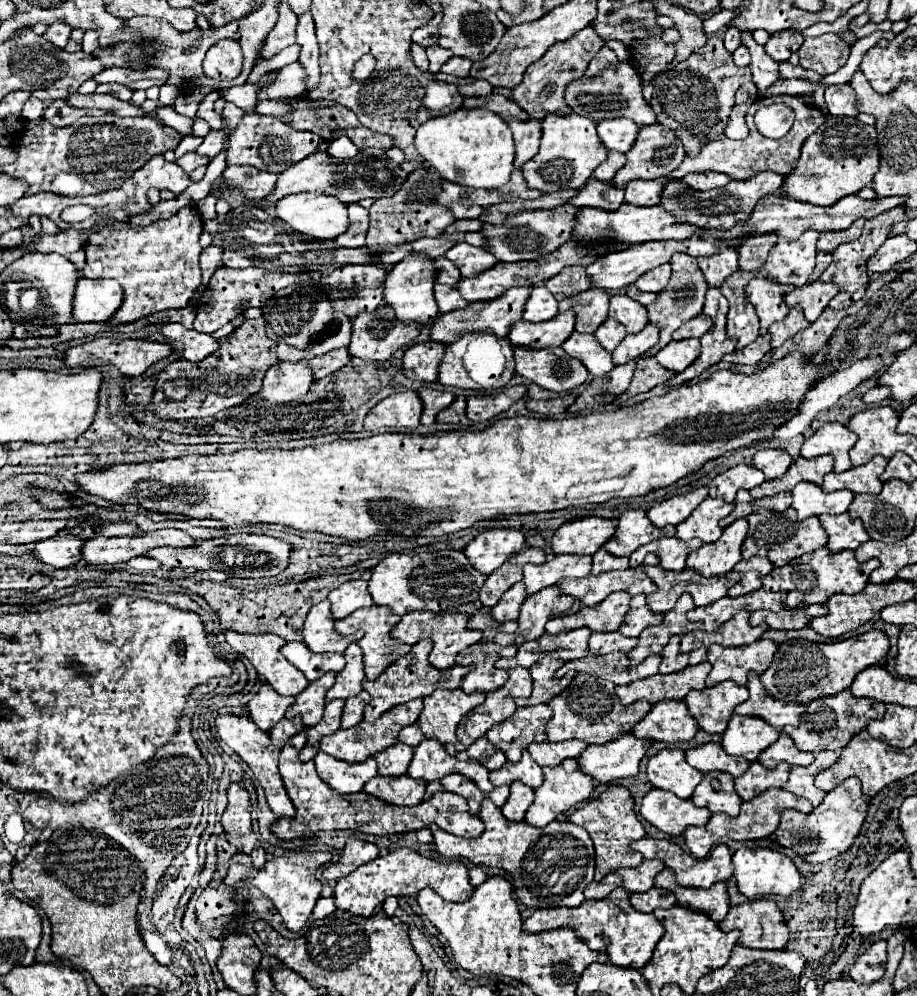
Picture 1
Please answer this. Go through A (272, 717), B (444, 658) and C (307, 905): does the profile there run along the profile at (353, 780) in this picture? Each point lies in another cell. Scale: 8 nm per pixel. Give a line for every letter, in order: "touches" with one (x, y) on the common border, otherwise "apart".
A: apart
B: apart
C: apart

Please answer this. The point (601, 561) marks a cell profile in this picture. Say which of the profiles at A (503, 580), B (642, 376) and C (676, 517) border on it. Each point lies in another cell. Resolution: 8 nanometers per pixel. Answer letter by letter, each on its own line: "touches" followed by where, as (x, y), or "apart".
A: apart
B: apart
C: apart

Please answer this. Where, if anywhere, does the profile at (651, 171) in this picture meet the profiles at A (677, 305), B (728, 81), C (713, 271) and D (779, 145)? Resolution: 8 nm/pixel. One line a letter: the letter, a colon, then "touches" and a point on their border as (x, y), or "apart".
A: apart
B: touches (674, 135)
C: apart
D: touches (677, 167)

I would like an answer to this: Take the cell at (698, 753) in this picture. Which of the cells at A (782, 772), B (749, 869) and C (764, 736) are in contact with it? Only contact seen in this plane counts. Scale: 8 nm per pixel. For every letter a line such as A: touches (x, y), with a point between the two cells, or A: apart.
A: touches (744, 772)
B: apart
C: touches (734, 755)

